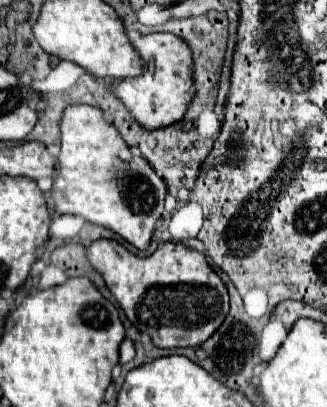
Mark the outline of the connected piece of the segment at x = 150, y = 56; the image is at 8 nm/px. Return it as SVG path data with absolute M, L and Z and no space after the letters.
M145 34L133 42L133 48L145 60L145 72L137 78L117 80L109 86L113 96L123 102L133 120L145 130L157 130L183 118L193 98L193 72L189 46L173 34Z

